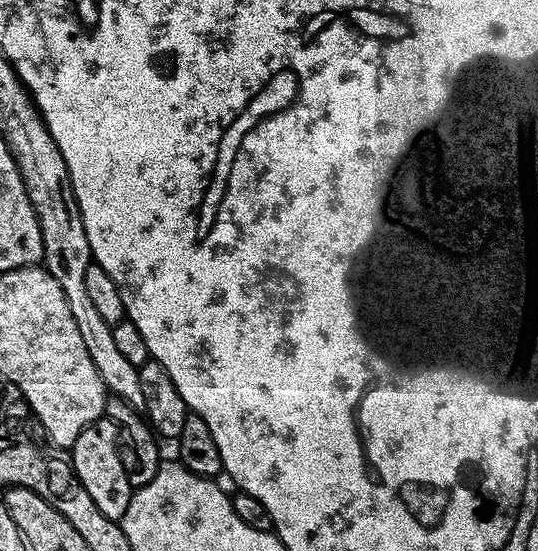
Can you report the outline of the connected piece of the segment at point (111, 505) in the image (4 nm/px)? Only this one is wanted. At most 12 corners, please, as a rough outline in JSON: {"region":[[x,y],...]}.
{"region":[[119,426],[81,429],[71,468],[105,517],[122,521],[133,490]]}

